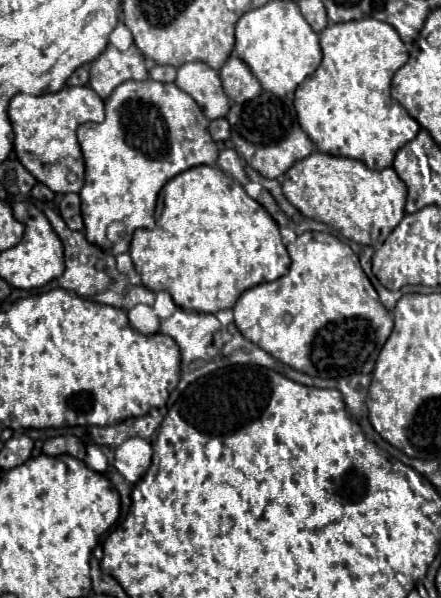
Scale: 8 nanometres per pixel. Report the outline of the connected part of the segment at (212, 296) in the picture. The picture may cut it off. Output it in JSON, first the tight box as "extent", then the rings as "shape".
{"extent":[130,166,290,312],"shape":[[[194,166],[174,176],[164,188],[164,210],[154,230],[136,230],[130,256],[142,284],[152,292],[170,292],[176,306],[196,312],[212,312],[232,308],[238,296],[262,282],[284,276],[290,268],[290,256],[282,244],[282,236],[274,218],[252,200],[244,188],[216,166]]]}

